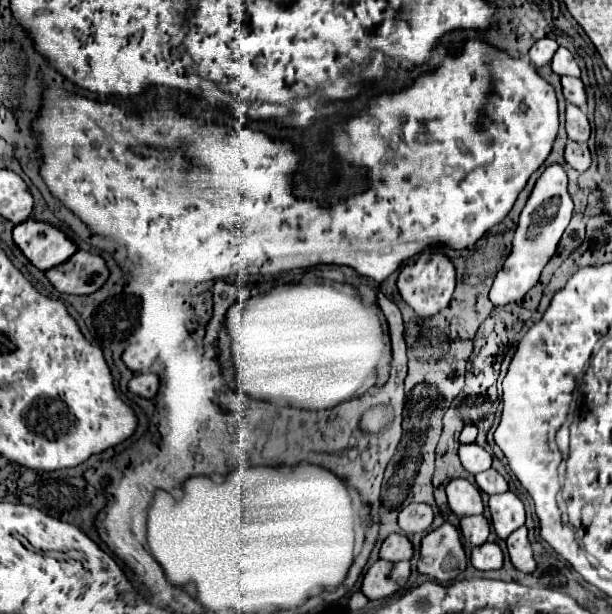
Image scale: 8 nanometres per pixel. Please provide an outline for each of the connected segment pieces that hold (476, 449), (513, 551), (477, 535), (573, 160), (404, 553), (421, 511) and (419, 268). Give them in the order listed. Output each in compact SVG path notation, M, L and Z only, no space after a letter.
M472 443L472 445L460 445L460 461L464 465L464 469L472 475L486 471L492 467L492 455L488 451L484 451L480 445Z
M526 527L516 529L508 539L508 553L510 553L510 561L516 569L520 569L522 573L532 573L536 569L536 561L532 557L532 547L528 541L528 531Z
M470 515L470 517L462 517L460 519L460 527L462 527L462 535L470 545L480 545L488 541L490 535L490 525L486 521L484 515Z
M568 141L564 157L566 157L566 163L568 163L572 169L580 171L580 173L586 171L586 169L590 167L590 163L592 163L592 155L590 155L590 149L588 149L586 143Z
M402 533L388 535L380 549L380 559L386 559L386 561L410 561L412 555L414 555L414 547L410 539Z
M410 503L400 511L398 523L404 533L424 533L434 521L434 511L424 503Z
M438 251L420 253L418 259L412 265L406 263L398 275L398 291L400 291L402 299L420 317L432 317L440 309L448 307L452 293L454 293L454 285L456 285L456 267L452 265L452 261L444 253L438 253Z

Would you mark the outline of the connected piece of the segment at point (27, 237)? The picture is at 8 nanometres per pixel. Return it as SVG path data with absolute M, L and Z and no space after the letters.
M26 219L14 227L14 241L30 263L42 271L64 263L78 251L74 241L58 227L34 219Z

